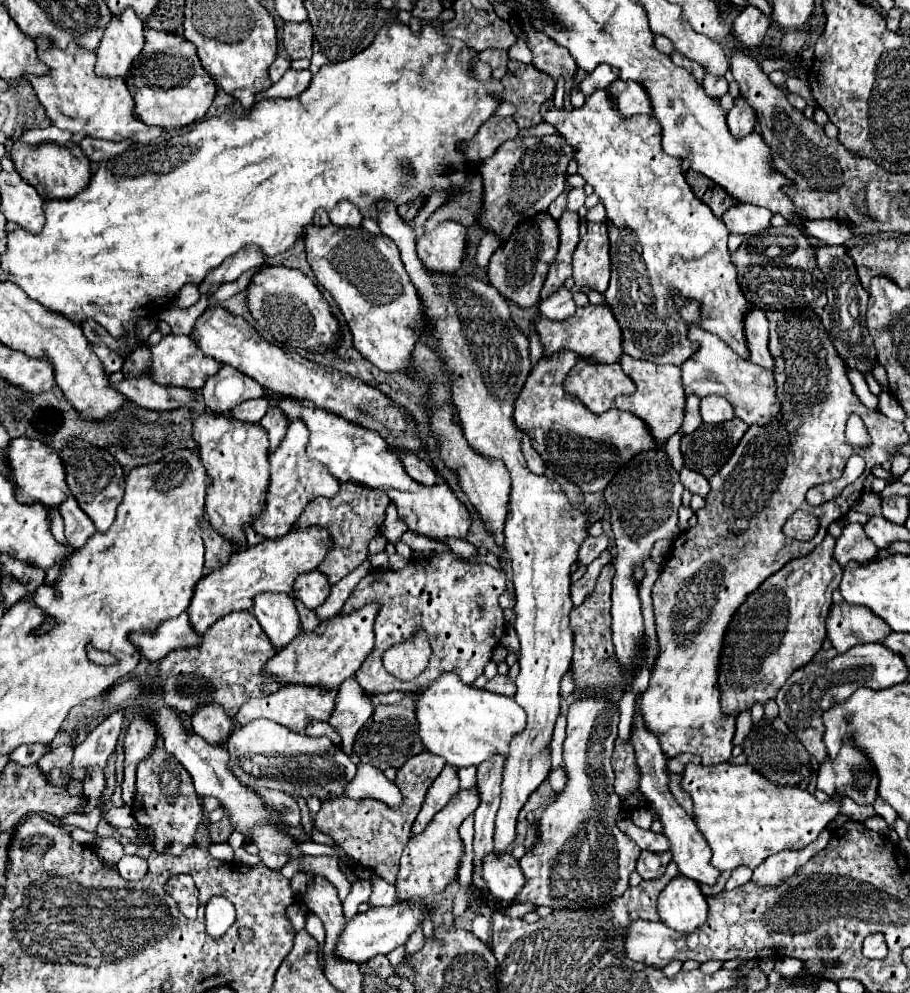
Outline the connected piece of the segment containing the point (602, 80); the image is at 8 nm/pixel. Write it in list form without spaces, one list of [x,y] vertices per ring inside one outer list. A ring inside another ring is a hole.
[[[600,64],[597,66],[597,70],[593,70],[591,74],[587,74],[587,76],[583,78],[583,84],[579,84],[579,90],[581,90],[585,96],[591,96],[595,90],[607,88],[615,78],[617,78],[617,73],[611,66]]]

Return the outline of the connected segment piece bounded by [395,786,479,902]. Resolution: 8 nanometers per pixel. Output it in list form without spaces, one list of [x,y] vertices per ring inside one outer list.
[[[477,786],[471,790],[459,790],[457,796],[433,816],[433,820],[423,830],[423,834],[411,838],[411,842],[403,850],[401,868],[399,868],[397,882],[395,882],[399,902],[425,898],[427,894],[429,896],[441,894],[449,884],[457,880],[459,860],[463,856],[463,842],[459,838],[459,826],[463,824],[467,816],[471,816],[477,810],[477,806],[479,806]]]

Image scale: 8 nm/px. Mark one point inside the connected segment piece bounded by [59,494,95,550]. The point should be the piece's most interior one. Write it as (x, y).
(78, 528)

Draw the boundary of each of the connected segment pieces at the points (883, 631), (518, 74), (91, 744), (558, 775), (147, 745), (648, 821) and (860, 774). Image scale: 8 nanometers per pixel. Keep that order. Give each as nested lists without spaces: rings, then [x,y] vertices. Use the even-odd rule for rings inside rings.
[[[833,604],[827,618],[827,640],[837,652],[845,652],[857,644],[881,642],[891,628],[865,606]]]
[[[509,60],[507,74],[503,76],[503,92],[501,102],[511,102],[517,110],[513,120],[519,128],[537,126],[543,118],[539,108],[545,100],[553,98],[555,94],[555,80],[549,74],[539,72],[533,66]]]
[[[117,710],[107,720],[103,720],[95,730],[91,730],[85,742],[75,746],[75,756],[73,756],[71,766],[89,768],[97,764],[105,768],[109,756],[115,752],[115,744],[123,730],[123,724],[125,724],[123,710]]]
[[[563,766],[557,768],[557,770],[553,770],[547,780],[549,780],[549,784],[553,786],[555,794],[561,794],[561,792],[563,792],[563,786],[567,784],[567,774],[563,774]]]
[[[135,710],[135,716],[125,734],[125,780],[121,784],[125,806],[133,804],[137,764],[145,760],[147,754],[151,754],[155,740],[157,740],[155,726],[151,726],[151,722],[147,722],[147,718],[143,718],[139,710]]]
[[[640,808],[633,810],[631,820],[636,826],[648,830],[655,820],[655,814],[649,808]]]
[[[845,738],[839,754],[835,758],[827,756],[817,770],[817,790],[825,794],[843,794],[863,806],[871,806],[875,802],[877,784],[879,784],[879,778],[877,778],[875,766],[871,766],[871,762],[867,762],[867,756],[857,746],[853,746],[851,738]]]

